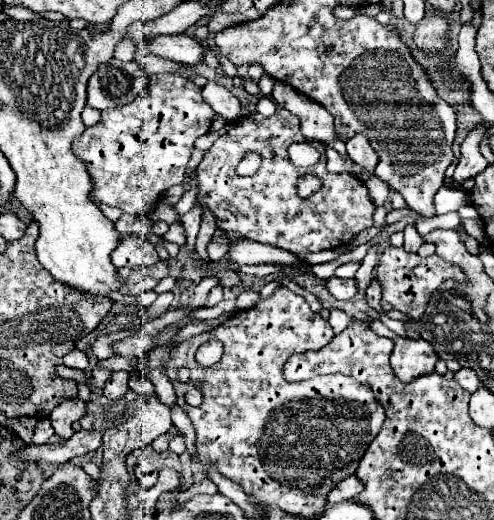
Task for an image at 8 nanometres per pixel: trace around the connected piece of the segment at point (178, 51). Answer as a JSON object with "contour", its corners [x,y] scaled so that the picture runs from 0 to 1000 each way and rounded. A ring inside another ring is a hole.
{"contour":[[[350,65],[350,69],[318,69],[289,92],[298,104],[342,112],[370,123],[399,123],[407,119],[407,85],[391,69]]]}

